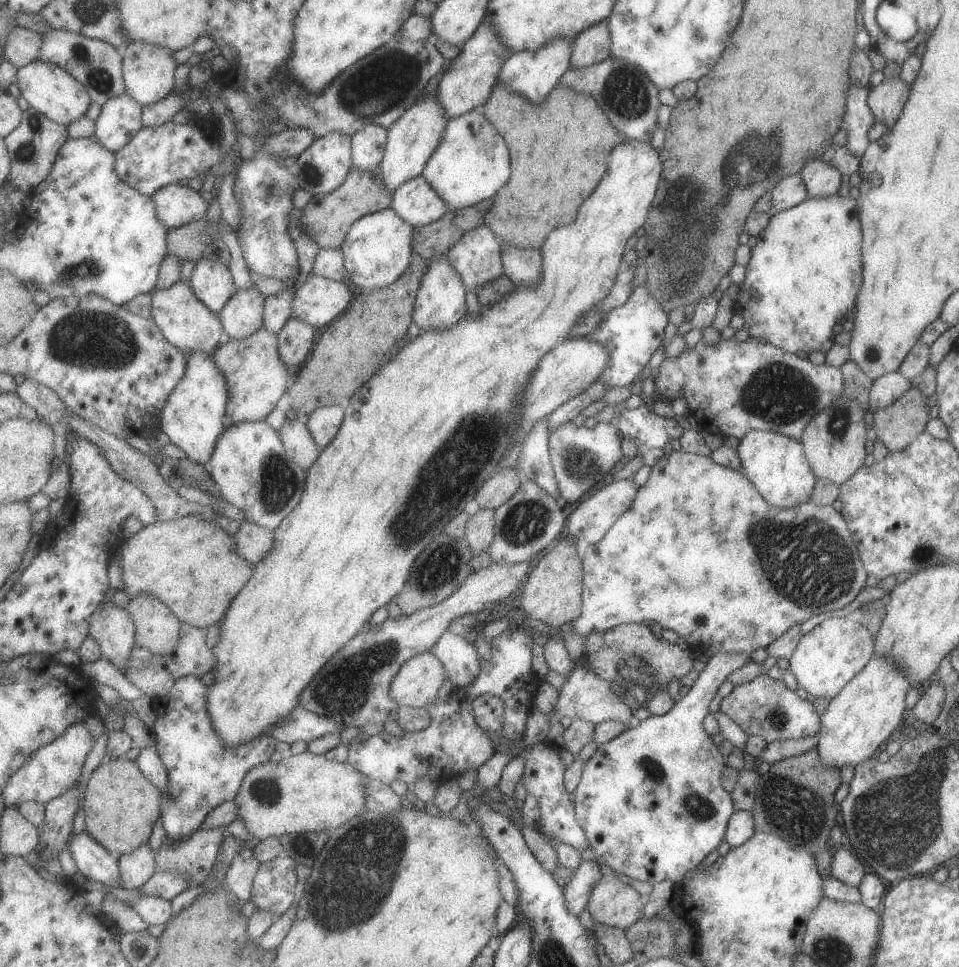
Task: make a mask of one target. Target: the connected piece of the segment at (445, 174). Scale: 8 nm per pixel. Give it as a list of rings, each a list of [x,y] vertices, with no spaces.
[[[483,110],[451,119],[444,142],[423,174],[450,204],[452,211],[471,207],[496,196],[512,178],[512,158],[506,138],[496,130]]]

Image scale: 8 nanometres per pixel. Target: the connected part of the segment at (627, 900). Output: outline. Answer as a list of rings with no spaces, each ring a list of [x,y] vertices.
[[[602,876],[592,886],[592,900],[588,908],[592,918],[606,926],[627,929],[644,916],[644,900],[632,888],[616,877]]]

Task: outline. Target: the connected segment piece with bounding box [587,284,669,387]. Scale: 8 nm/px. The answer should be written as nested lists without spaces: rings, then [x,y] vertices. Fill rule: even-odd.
[[[648,284],[636,287],[624,306],[611,310],[606,320],[587,336],[592,342],[600,342],[612,356],[612,360],[608,362],[598,381],[610,387],[630,386],[636,381],[654,352],[663,344],[666,336],[665,328],[669,323],[668,314],[664,306],[652,296]]]

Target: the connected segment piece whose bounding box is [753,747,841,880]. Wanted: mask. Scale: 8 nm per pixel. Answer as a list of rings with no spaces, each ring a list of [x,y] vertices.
[[[814,747],[772,764],[768,772],[760,775],[756,786],[755,830],[782,837],[792,846],[804,846],[816,858],[823,880],[831,876],[833,854],[828,852],[828,838],[840,818],[840,810],[833,805],[834,794],[840,785],[840,770],[828,768]]]

